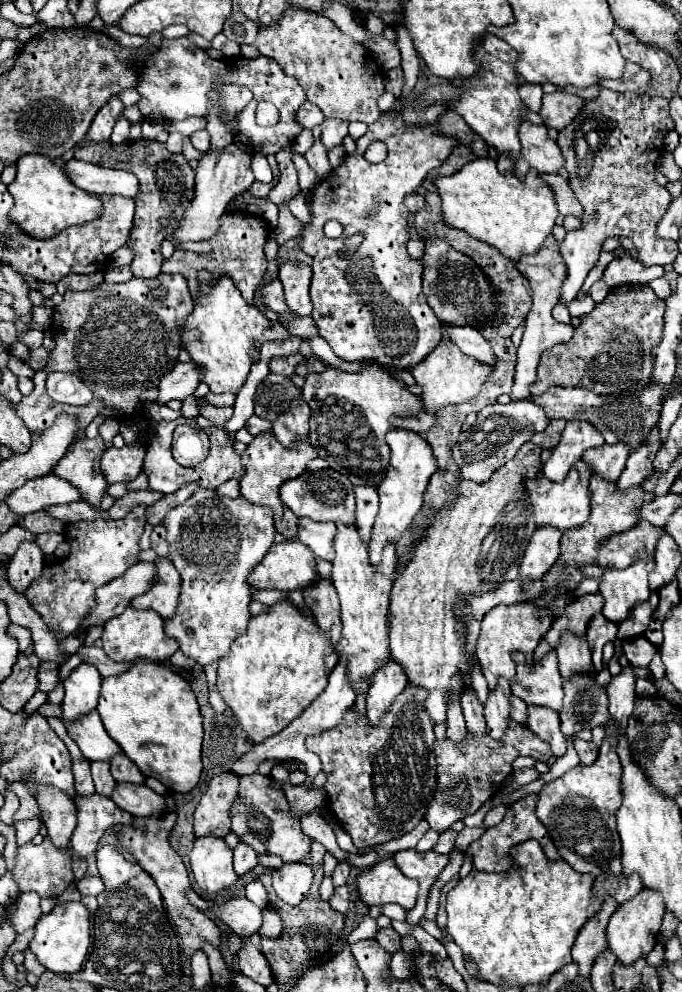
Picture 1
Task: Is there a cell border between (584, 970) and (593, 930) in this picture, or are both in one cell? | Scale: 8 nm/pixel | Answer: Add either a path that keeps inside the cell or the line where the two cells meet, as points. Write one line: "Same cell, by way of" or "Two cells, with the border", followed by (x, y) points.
Same cell, by way of (583, 950)

